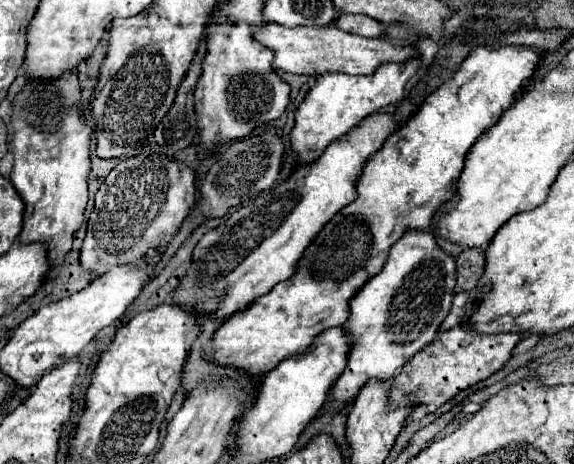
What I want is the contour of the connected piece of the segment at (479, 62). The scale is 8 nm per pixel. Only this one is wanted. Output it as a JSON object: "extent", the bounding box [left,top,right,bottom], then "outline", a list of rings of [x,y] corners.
{"extent":[205,42,541,374],"outline":[[[489,42],[477,44],[471,54],[461,62],[459,70],[443,82],[435,92],[431,92],[419,110],[405,122],[393,136],[389,136],[387,144],[381,152],[375,152],[365,162],[365,172],[361,176],[357,198],[339,210],[317,234],[311,246],[305,250],[301,260],[297,262],[297,270],[285,282],[279,282],[271,288],[271,292],[259,296],[249,308],[233,314],[227,322],[217,330],[213,344],[205,348],[205,358],[213,360],[221,366],[235,366],[247,370],[249,374],[265,374],[273,370],[281,360],[305,352],[305,348],[313,342],[313,338],[331,328],[345,324],[349,318],[349,300],[365,286],[367,280],[377,276],[387,262],[389,248],[409,230],[429,230],[435,212],[449,202],[457,194],[457,180],[463,172],[463,160],[477,138],[497,124],[501,114],[515,102],[515,94],[521,92],[523,84],[533,78],[537,66],[541,62],[541,54],[533,48],[523,48],[515,44],[493,46]]]}

